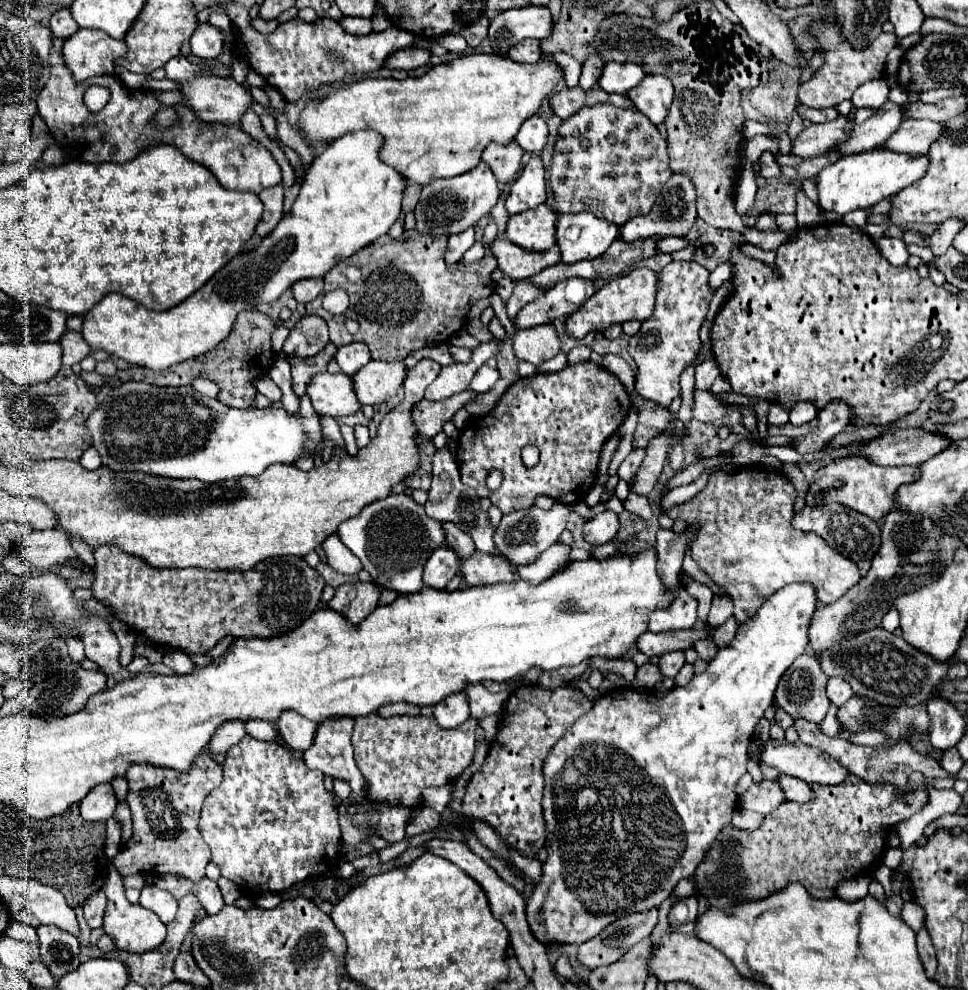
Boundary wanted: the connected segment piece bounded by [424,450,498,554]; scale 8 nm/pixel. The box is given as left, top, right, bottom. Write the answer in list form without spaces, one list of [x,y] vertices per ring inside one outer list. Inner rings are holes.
[[[442,450],[442,452],[436,452],[434,456],[434,470],[432,470],[432,488],[428,492],[428,500],[424,504],[426,508],[426,514],[434,520],[440,520],[440,522],[452,522],[456,524],[460,530],[468,532],[470,538],[474,540],[476,548],[480,552],[486,552],[486,554],[498,554],[498,548],[494,544],[494,534],[496,534],[496,526],[490,524],[490,518],[488,518],[488,512],[482,510],[480,506],[480,498],[478,494],[460,482],[460,470],[458,470],[458,464],[456,460],[450,456],[448,450]]]

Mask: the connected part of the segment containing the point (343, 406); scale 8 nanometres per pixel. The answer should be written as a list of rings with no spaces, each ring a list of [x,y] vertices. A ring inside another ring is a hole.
[[[342,372],[316,374],[310,380],[306,392],[312,400],[314,410],[324,416],[342,418],[342,416],[350,416],[350,414],[356,414],[358,410],[362,410],[362,404],[356,396],[352,378]]]

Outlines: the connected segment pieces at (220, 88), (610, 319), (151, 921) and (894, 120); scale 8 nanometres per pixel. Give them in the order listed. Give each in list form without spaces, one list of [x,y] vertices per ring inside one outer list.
[[[200,76],[192,82],[182,82],[180,92],[186,96],[186,106],[204,122],[240,126],[242,116],[254,108],[252,94],[234,78]]]
[[[634,268],[626,276],[618,276],[604,284],[600,290],[592,294],[592,298],[572,316],[566,320],[566,330],[572,338],[584,338],[588,332],[594,330],[604,330],[610,324],[626,322],[626,320],[638,320],[644,322],[652,316],[654,312],[654,302],[656,302],[656,290],[658,290],[658,274],[650,268]]]
[[[110,868],[108,880],[104,884],[104,894],[108,896],[108,906],[106,906],[106,914],[104,914],[104,930],[114,940],[118,950],[142,954],[142,952],[156,950],[166,940],[166,926],[158,920],[158,916],[154,916],[154,912],[150,912],[138,904],[136,906],[130,904],[126,900],[124,888],[122,888],[122,876],[118,872],[114,872],[114,868]]]
[[[886,102],[880,110],[874,112],[864,124],[854,126],[854,136],[850,136],[850,144],[842,144],[838,152],[842,154],[856,154],[864,150],[874,150],[884,144],[906,120],[904,108],[894,102]]]

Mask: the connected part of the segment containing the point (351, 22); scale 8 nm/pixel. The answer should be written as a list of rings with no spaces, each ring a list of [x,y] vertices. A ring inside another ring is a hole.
[[[340,18],[340,26],[350,32],[350,34],[368,34],[370,32],[370,20],[360,20],[360,18]]]

